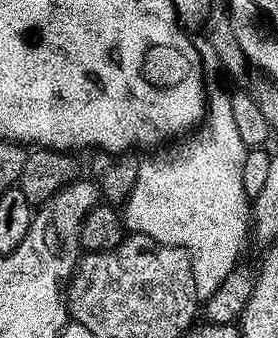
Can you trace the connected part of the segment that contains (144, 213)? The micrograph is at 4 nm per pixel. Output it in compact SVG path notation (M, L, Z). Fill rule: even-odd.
M197 36L195 42L200 61L204 65L206 116L198 131L184 139L189 141L181 140L176 143L181 145L173 144L173 149L161 157L141 160L133 190L122 205L122 220L129 234L144 233L158 243L177 245L187 251L192 257L197 298L206 299L214 295L214 291L222 287L226 275L237 268L239 261L236 260L244 249L244 240L250 237L250 198L243 191L242 183L243 164L249 148L242 143L242 137L238 135L238 127L234 123L234 114L230 108L232 93L224 86L225 78L222 76L218 51L214 51L207 36Z

